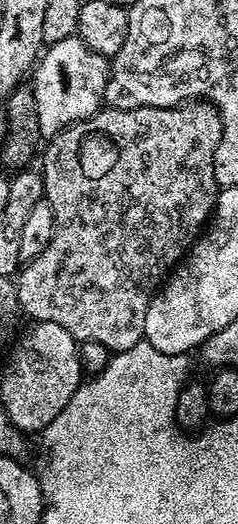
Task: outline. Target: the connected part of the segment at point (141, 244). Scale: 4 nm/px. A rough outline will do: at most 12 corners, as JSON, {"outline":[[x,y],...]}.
{"outline":[[102,108],[45,143],[18,309],[109,352],[203,233],[222,118]]}

